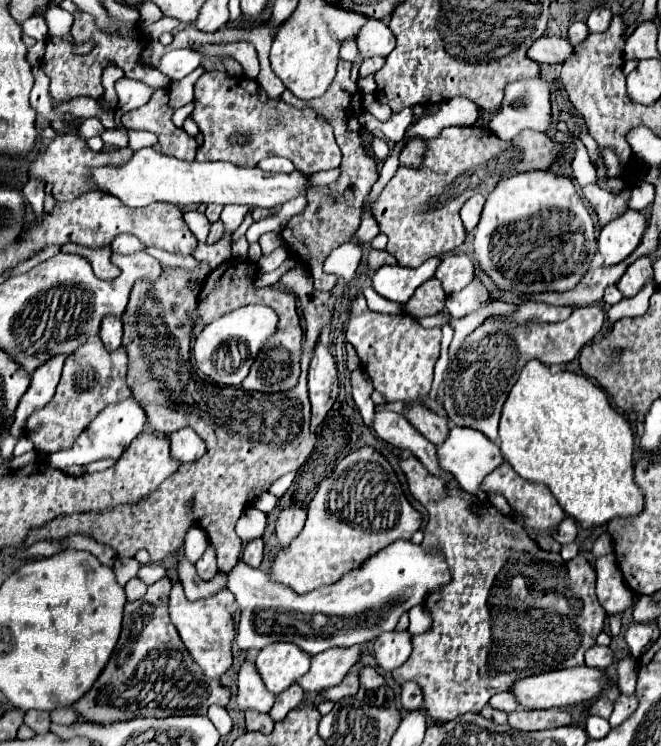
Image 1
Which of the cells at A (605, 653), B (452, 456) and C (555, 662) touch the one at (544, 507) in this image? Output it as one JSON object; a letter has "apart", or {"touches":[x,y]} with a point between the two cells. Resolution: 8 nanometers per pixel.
{"A":"apart","B":{"touches":[487,475]},"C":{"touches":[524,525]}}

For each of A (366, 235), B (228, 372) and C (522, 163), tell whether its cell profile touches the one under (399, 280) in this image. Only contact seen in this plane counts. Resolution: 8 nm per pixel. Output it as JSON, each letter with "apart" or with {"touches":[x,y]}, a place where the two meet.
{"A":"apart","B":"apart","C":{"touches":[418,265]}}

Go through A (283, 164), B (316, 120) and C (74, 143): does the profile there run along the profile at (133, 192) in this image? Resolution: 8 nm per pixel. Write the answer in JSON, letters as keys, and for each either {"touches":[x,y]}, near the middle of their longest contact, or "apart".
{"A":{"touches":[274,172]},"B":{"touches":[225,161]},"C":{"touches":[104,165]}}

